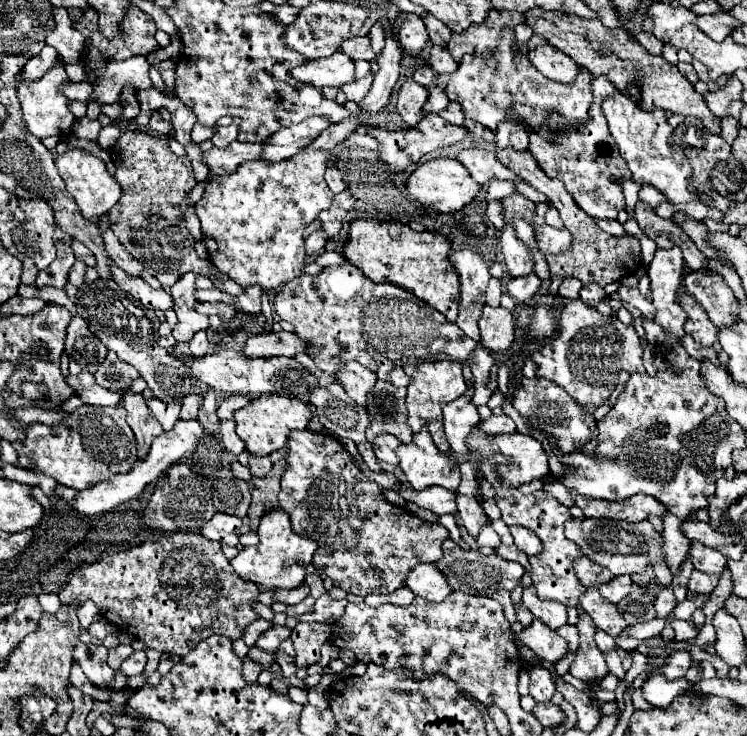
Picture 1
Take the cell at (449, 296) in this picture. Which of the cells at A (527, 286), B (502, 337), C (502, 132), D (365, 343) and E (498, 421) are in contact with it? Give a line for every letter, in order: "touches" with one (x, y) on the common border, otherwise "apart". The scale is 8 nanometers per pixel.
A: apart
B: apart
C: apart
D: touches (401, 288)
E: apart

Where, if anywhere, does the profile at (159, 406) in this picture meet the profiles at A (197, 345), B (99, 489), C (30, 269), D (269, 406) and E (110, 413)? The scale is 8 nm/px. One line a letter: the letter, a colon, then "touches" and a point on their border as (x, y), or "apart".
A: apart
B: touches (171, 427)
C: apart
D: apart
E: apart

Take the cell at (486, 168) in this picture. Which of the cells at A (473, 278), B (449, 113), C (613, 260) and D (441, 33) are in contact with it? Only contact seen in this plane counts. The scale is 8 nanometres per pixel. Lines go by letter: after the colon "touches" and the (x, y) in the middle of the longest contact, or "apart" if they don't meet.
A: apart
B: apart
C: touches (507, 166)
D: apart

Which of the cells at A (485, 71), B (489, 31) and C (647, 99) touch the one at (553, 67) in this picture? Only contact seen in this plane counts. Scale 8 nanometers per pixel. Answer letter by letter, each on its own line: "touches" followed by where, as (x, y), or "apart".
A: touches (548, 76)
B: apart
C: touches (563, 52)

